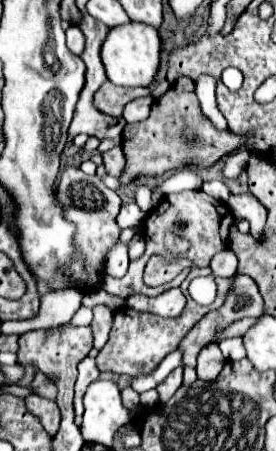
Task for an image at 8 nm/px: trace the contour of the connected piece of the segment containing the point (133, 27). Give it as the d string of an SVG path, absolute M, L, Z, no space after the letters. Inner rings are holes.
M130 21L128 25L114 27L110 29L102 45L102 61L106 67L106 75L114 85L120 87L148 87L158 73L160 51L162 51L162 39L158 35L158 29L134 21Z

